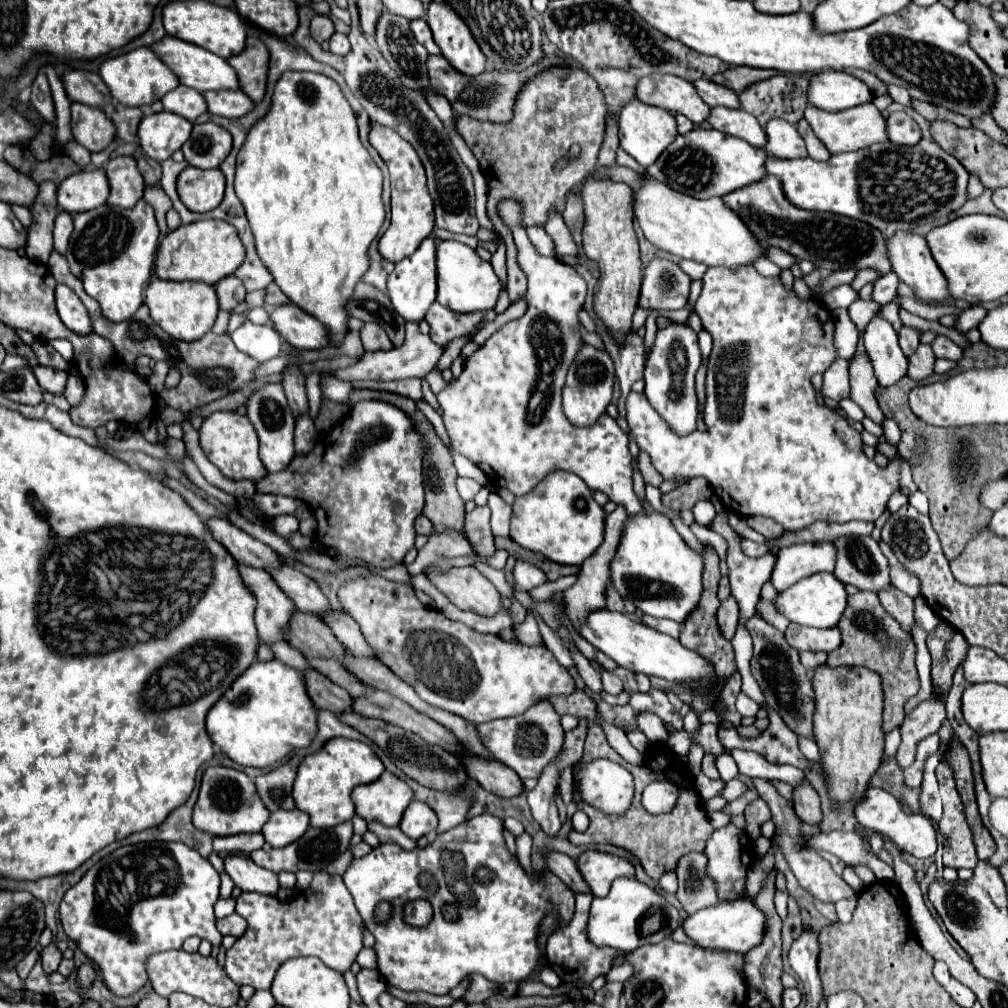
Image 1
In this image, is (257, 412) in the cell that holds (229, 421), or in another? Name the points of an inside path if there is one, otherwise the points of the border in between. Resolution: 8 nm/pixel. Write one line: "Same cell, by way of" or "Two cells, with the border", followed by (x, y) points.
Two cells, with the border (246, 416), (258, 435), (259, 457), (267, 473)

